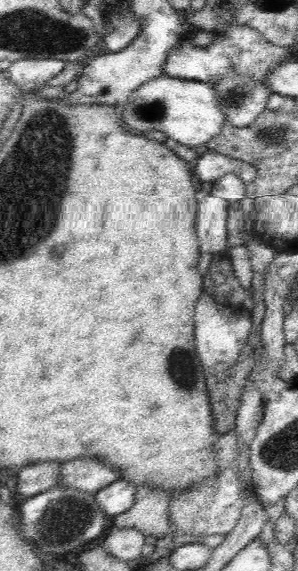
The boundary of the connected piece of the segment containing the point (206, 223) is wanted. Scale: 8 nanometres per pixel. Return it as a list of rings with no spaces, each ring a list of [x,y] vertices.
[[[204,191],[196,192],[197,218],[196,233],[200,252],[214,255],[225,252],[228,246],[229,202]]]

